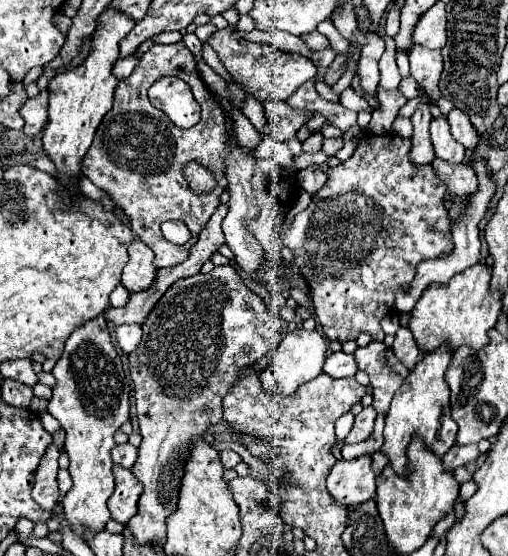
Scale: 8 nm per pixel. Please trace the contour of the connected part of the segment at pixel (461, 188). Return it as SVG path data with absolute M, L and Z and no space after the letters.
M435 158L431 164L433 164L437 176L447 184L449 196L467 198L469 194L473 194L477 190L477 176L467 162L461 162L455 166L455 164L443 162L441 158Z

